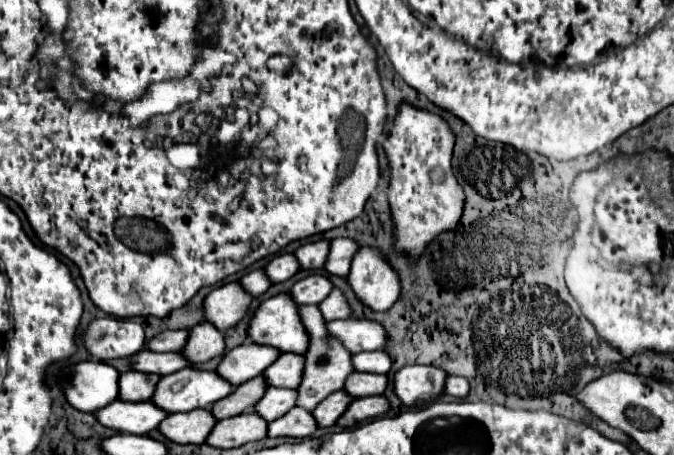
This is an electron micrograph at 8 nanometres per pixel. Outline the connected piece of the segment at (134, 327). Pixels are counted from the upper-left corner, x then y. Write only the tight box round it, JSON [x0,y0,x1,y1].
[84,317,144,361]

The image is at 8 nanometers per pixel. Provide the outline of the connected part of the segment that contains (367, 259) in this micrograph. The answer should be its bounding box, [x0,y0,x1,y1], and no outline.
[348,247,400,311]

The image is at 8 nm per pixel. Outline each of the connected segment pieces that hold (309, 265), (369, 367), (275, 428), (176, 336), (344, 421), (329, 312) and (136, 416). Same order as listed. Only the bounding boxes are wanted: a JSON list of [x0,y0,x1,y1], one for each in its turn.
[[294,239,328,269],[352,351,392,373],[268,407,316,437],[148,331,188,351],[338,395,390,427],[320,289,352,321],[94,399,168,435]]

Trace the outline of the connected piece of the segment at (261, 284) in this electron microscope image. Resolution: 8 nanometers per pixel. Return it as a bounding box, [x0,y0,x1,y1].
[240,269,272,295]

